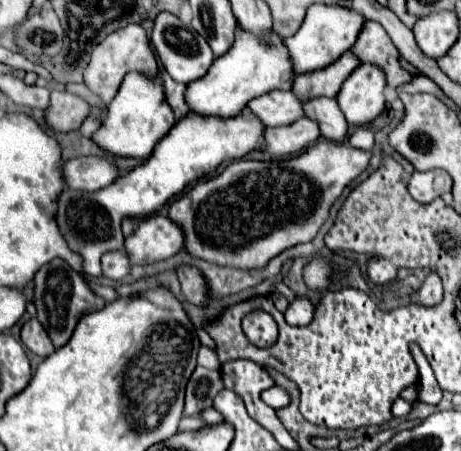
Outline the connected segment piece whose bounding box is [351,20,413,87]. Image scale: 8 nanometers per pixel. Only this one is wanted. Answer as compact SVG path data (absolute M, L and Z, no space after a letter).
M365 20L351 52L363 64L376 64L379 66L385 73L387 86L399 87L410 82L413 78L413 75L401 68L397 48L393 46L387 32L377 22Z

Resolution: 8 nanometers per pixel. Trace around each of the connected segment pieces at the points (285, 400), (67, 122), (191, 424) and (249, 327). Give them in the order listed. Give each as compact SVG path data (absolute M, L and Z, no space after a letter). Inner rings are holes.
M277 386L267 388L267 390L261 394L261 400L263 400L265 404L269 404L271 408L283 408L283 406L289 404L289 396L287 396L287 392L283 392L283 390L277 388Z
M53 90L49 106L45 110L45 122L53 132L71 132L81 126L87 114L89 106L85 100L69 92Z
M183 416L181 424L179 424L179 432L187 432L187 430L199 430L203 428L203 420L199 416Z
M253 310L241 320L243 334L255 346L271 346L277 340L277 322L265 310Z

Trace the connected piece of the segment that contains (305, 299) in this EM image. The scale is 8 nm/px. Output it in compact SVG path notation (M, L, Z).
M295 296L295 300L289 304L284 312L286 322L291 326L307 326L313 320L315 306L309 296Z

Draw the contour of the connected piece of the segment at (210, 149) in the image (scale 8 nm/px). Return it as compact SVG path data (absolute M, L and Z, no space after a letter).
M245 108L235 118L201 118L187 114L161 140L151 158L127 174L117 176L105 190L83 192L65 188L57 198L57 226L69 248L83 258L83 272L101 274L101 254L123 248L121 222L125 218L147 218L161 210L167 200L179 194L189 182L211 174L221 162L243 158L247 152L263 146L263 124Z

